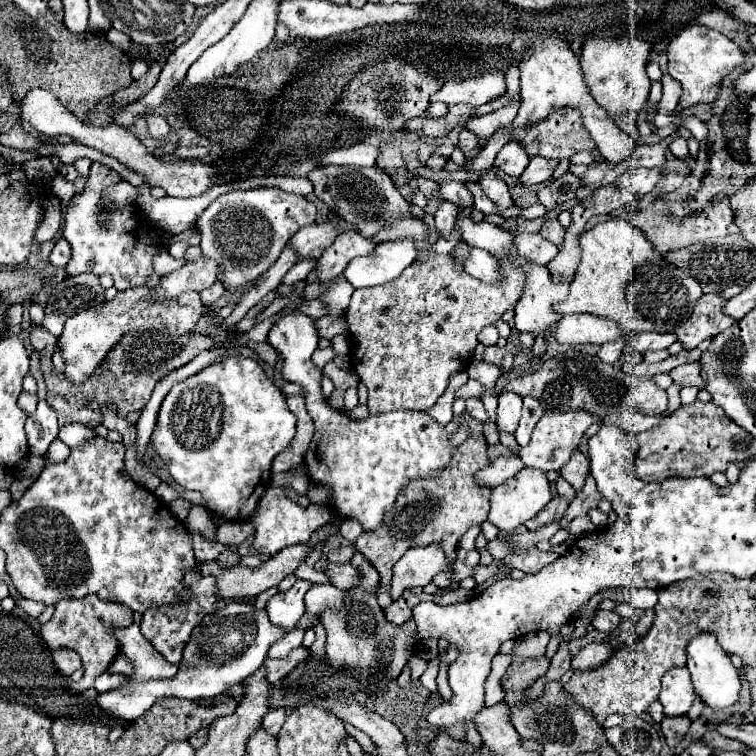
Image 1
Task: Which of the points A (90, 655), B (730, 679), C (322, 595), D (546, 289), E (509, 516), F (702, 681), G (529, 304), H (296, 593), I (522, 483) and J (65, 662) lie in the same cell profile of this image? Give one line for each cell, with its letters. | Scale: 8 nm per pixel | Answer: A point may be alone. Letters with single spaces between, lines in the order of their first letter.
A
B F
C
D G
E I
H
J

